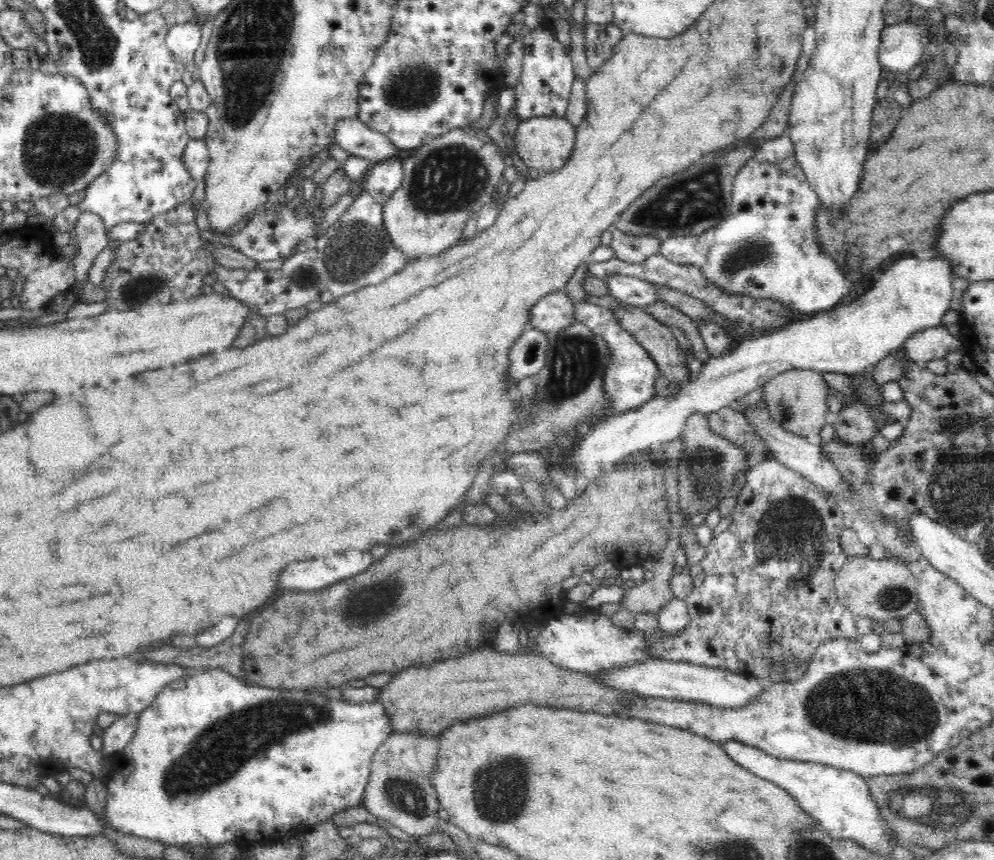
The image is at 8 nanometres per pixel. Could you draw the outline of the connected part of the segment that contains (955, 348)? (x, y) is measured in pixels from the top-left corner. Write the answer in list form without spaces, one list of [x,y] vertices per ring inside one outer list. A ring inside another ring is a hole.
[[[932,327],[915,332],[902,348],[908,358],[924,364],[932,359],[944,359],[948,352],[963,352],[961,339],[956,339],[946,327]]]

